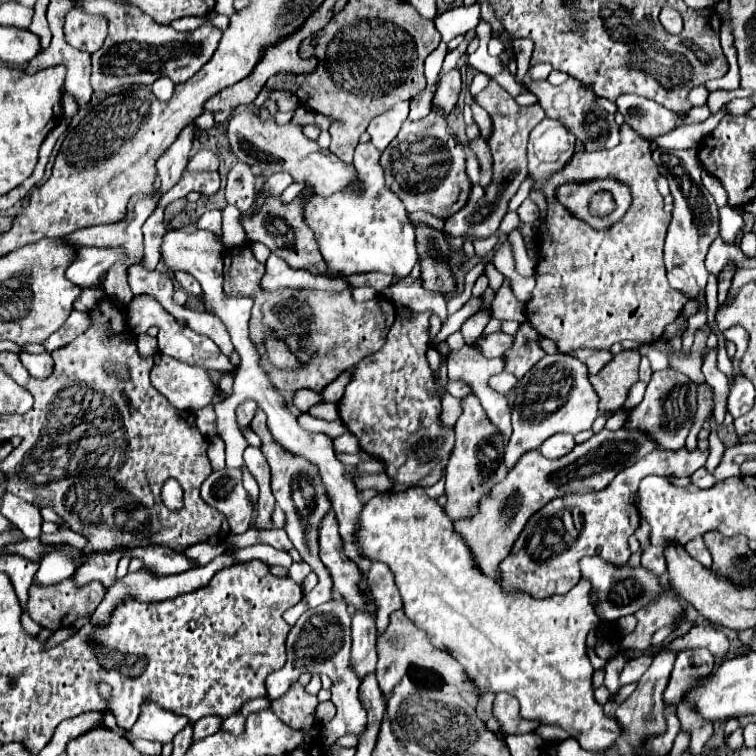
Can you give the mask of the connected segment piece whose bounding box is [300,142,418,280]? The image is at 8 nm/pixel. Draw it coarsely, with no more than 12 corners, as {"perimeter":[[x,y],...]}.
{"perimeter":[[370,142],[362,194],[300,192],[332,276],[402,280],[418,260],[408,212]]}

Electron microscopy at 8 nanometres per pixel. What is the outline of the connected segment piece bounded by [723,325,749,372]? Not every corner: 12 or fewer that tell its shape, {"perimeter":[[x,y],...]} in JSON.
{"perimeter":[[740,325],[723,332],[736,345],[733,368],[740,370],[740,360],[747,350],[749,336]]}

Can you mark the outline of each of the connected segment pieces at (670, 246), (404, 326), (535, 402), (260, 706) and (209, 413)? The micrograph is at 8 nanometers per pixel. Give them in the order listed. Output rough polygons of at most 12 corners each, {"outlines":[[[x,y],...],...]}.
{"outlines":[[[656,148],[674,212],[668,282],[706,306],[704,258],[720,230],[696,148]],[[396,318],[350,368],[340,418],[396,490],[454,450],[426,360],[428,318]],[[544,356],[518,382],[512,468],[558,432],[592,428],[588,366]],[[254,698],[246,702],[240,712],[244,718],[252,710],[270,708],[268,698]],[[213,406],[195,412],[196,427],[209,438],[217,435]]]}

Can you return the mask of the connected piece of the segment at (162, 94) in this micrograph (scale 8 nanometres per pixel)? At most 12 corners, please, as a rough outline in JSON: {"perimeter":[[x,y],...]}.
{"perimeter":[[168,78],[152,84],[152,94],[160,102],[170,102],[174,84]]}

